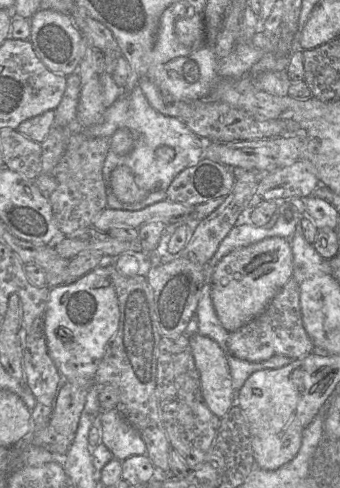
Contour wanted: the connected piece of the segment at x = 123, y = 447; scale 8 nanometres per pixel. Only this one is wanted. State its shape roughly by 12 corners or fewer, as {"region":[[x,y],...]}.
{"region":[[114,408],[101,412],[101,442],[123,461],[146,455],[139,432]]}

